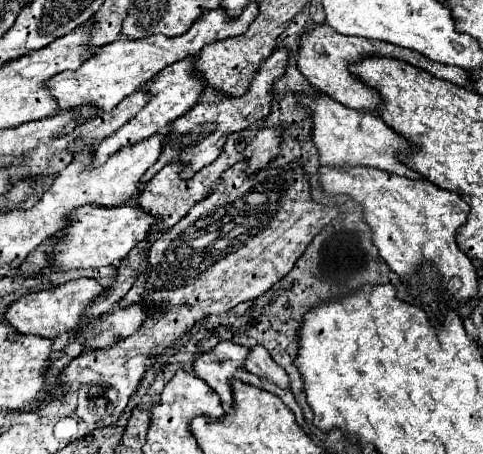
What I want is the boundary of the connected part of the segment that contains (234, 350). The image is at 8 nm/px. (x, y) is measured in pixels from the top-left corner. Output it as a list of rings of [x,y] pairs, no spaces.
[[[219,341],[211,351],[199,355],[193,363],[195,375],[221,397],[225,411],[229,411],[233,403],[229,385],[235,379],[235,371],[243,367],[247,353],[247,347],[235,345],[231,341]]]

